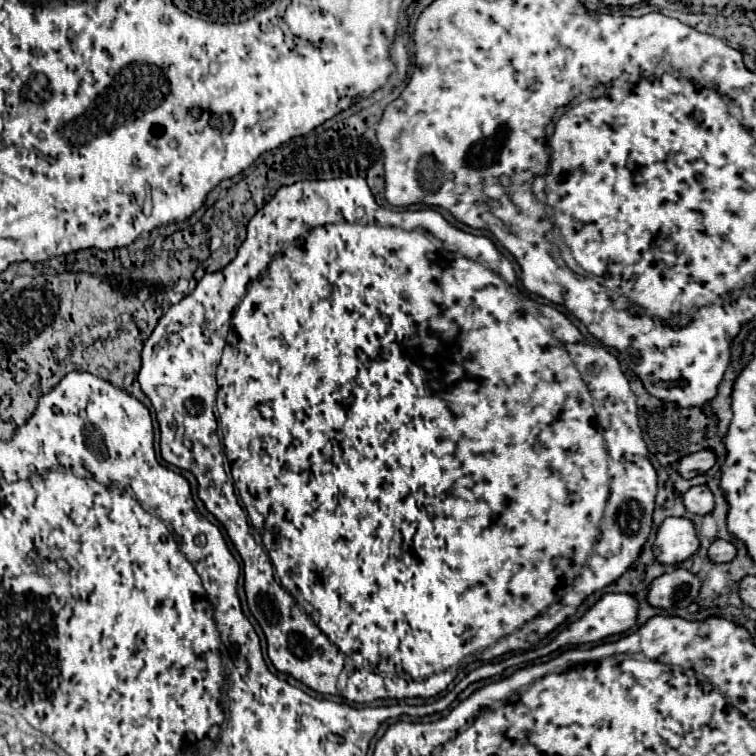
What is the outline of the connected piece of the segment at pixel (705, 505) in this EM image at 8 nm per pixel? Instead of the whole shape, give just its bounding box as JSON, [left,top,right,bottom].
[685,486,715,516]

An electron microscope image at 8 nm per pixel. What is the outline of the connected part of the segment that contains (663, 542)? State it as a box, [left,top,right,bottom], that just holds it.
[655,518,699,564]

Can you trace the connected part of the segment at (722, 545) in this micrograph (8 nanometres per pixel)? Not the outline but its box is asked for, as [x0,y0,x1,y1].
[709,540,737,562]

